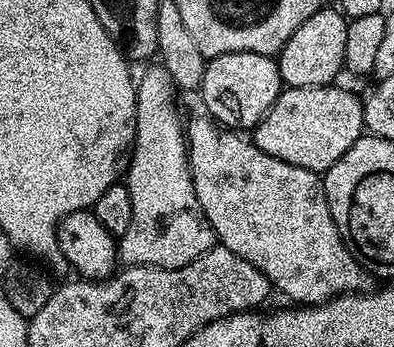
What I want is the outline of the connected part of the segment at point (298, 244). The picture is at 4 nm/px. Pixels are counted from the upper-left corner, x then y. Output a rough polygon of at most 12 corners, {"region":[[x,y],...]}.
{"region":[[185,121],[217,243],[298,306],[369,289],[319,173]]}

